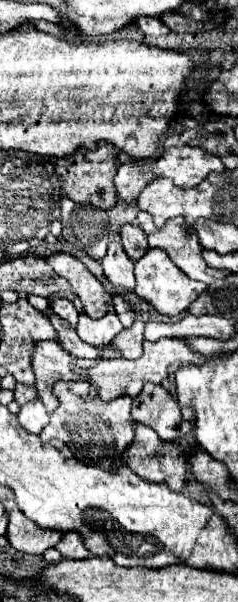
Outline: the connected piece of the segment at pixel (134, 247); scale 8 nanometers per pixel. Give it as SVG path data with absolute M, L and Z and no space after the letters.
M125 224L125 226L121 226L119 236L121 236L121 244L123 244L123 248L125 248L125 252L127 252L127 256L131 260L143 258L145 252L149 250L147 238L145 238L145 234L143 234L143 230L139 226Z

